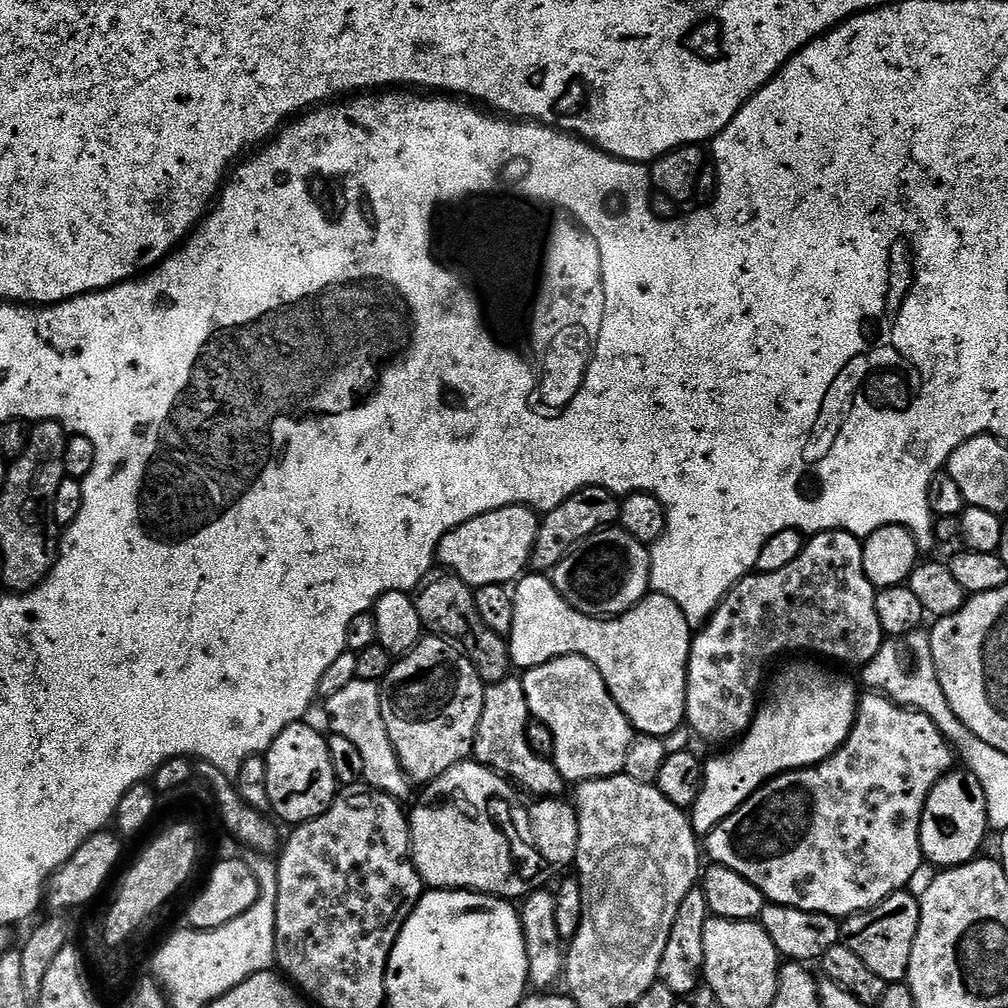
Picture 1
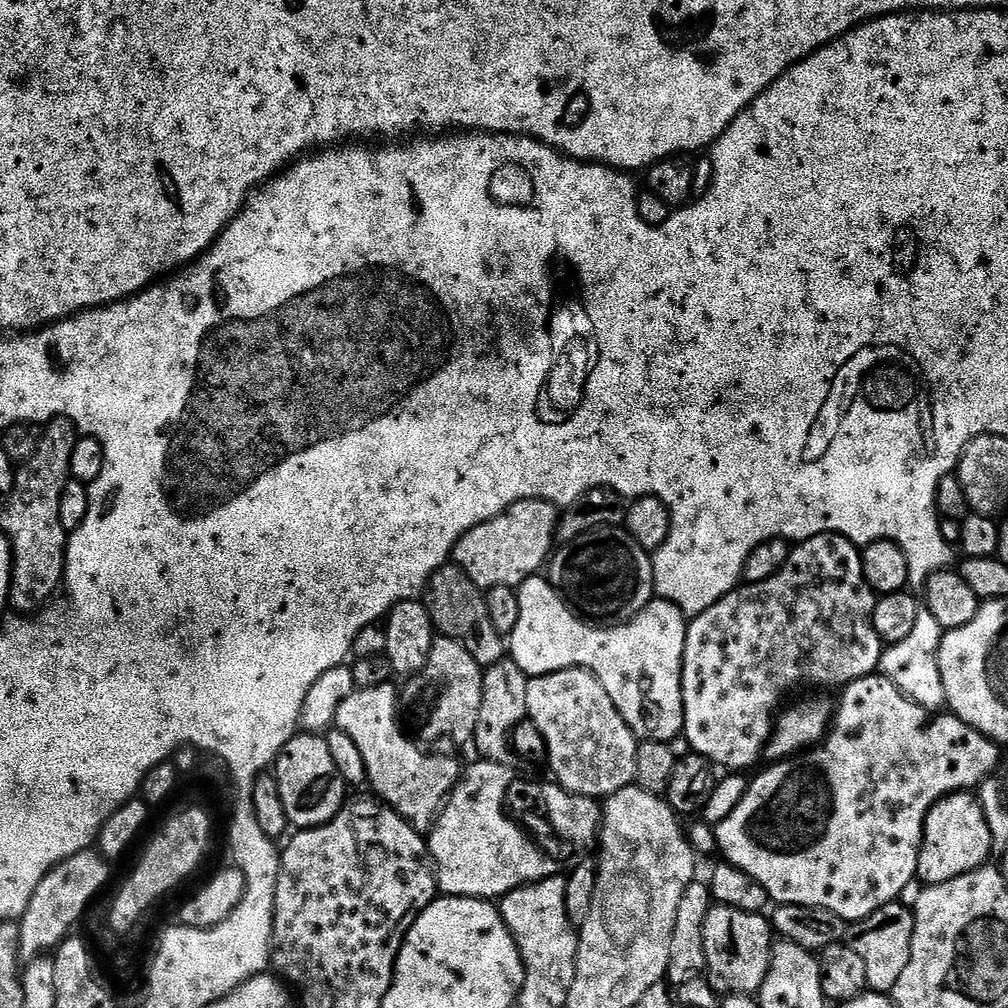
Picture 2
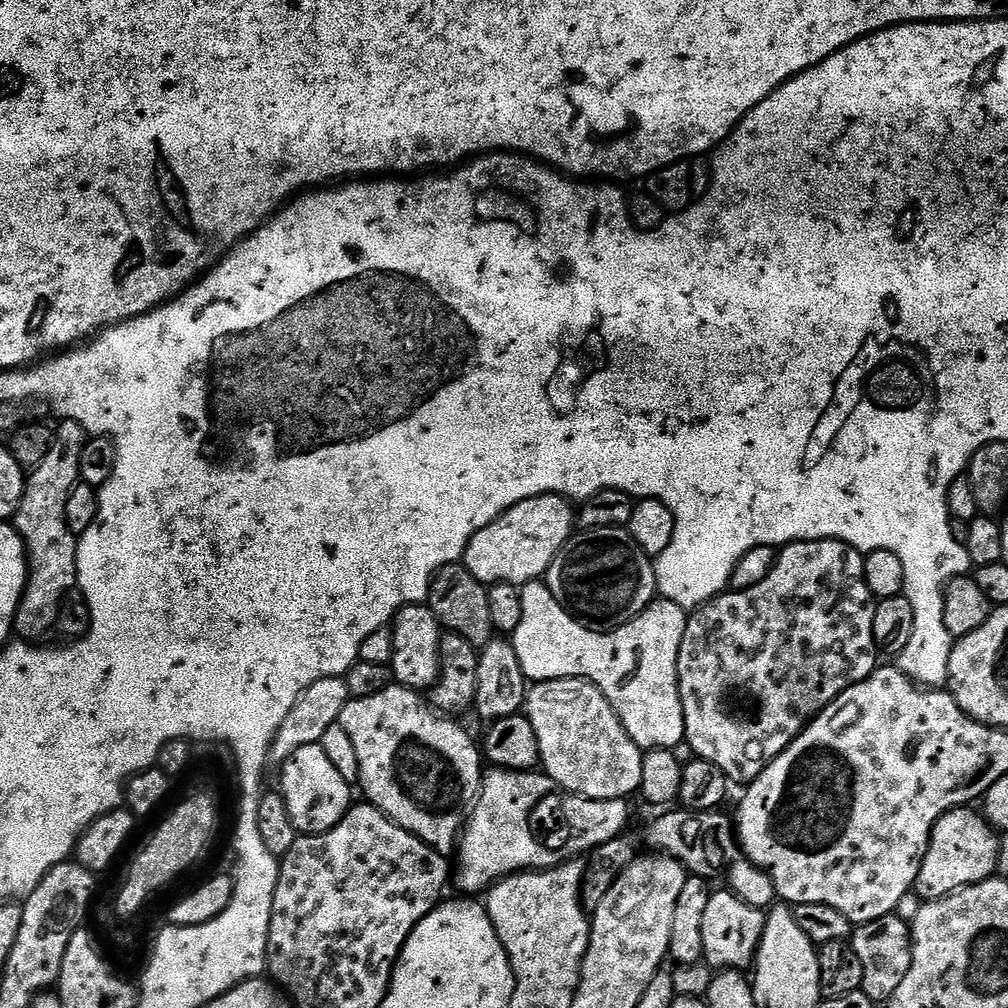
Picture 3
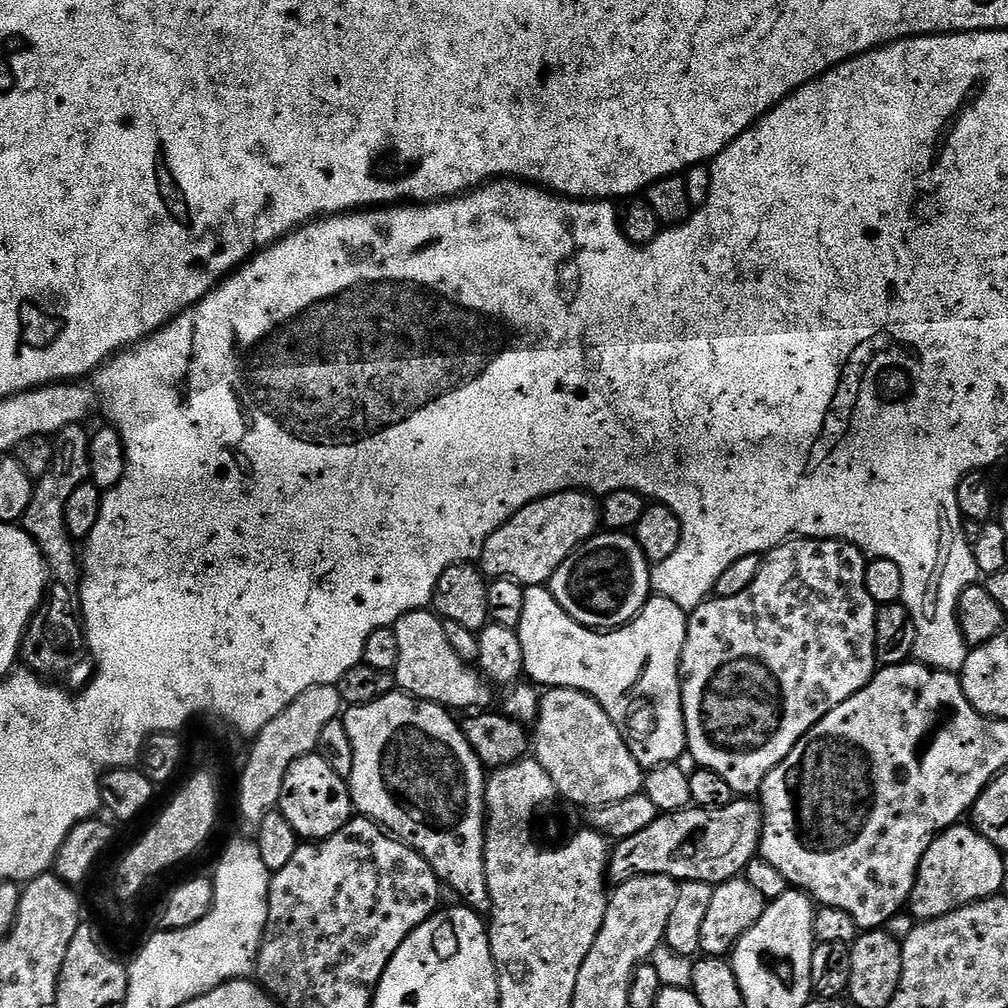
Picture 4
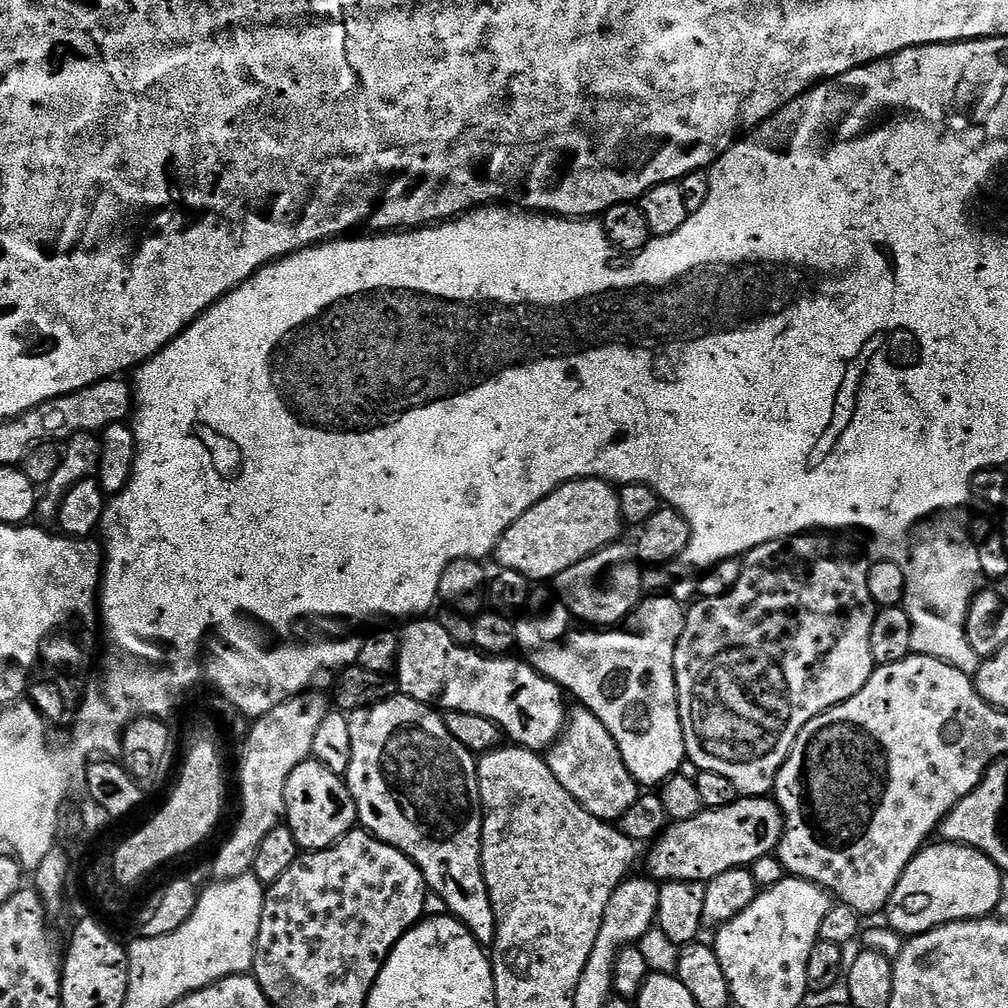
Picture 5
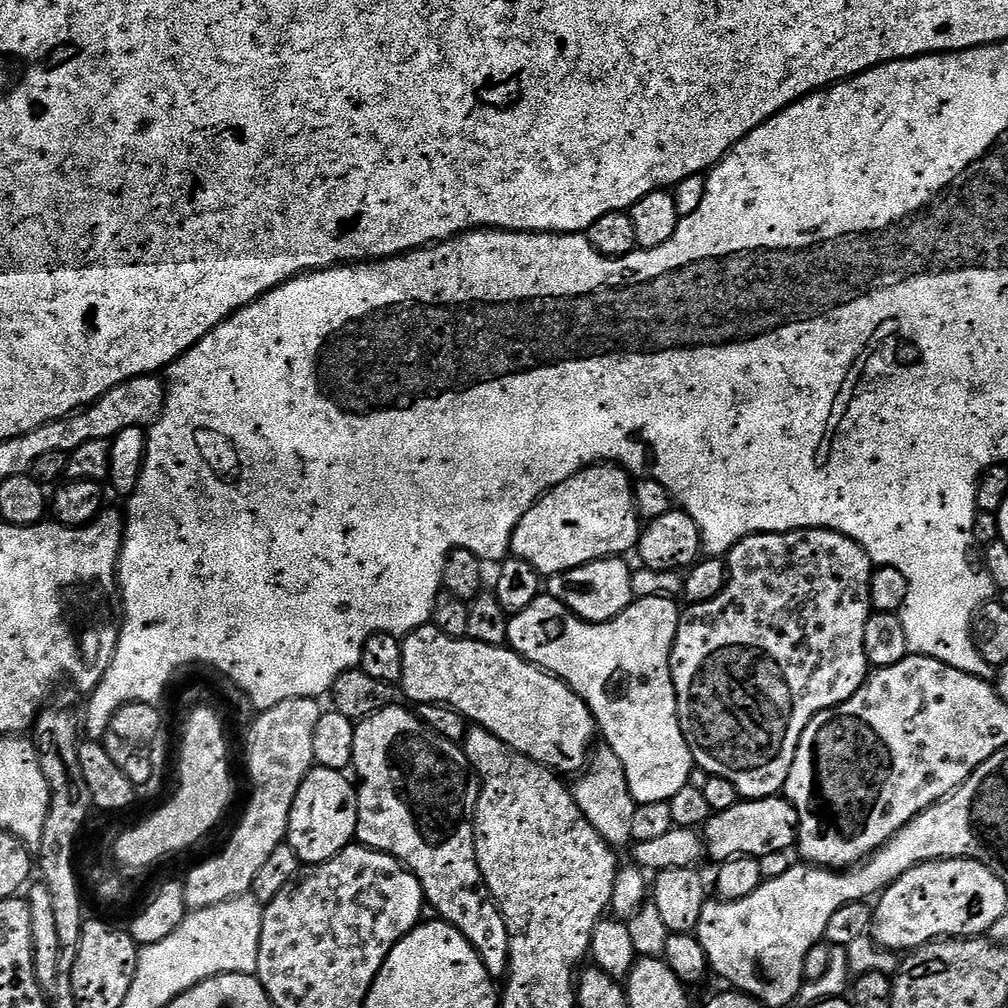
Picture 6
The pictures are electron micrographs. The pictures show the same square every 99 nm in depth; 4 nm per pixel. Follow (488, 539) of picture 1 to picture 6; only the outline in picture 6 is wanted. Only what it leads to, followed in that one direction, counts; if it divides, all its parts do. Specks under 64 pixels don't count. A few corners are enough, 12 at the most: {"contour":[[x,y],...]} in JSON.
{"contour":[[601,462],[518,522],[511,555],[541,577],[640,543],[634,480]]}

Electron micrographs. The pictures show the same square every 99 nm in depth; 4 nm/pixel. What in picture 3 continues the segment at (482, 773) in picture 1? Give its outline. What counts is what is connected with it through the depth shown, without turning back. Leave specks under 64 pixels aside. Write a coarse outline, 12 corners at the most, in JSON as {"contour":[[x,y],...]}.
{"contour":[[540,770],[489,773],[454,856],[483,893],[621,835],[627,799]]}

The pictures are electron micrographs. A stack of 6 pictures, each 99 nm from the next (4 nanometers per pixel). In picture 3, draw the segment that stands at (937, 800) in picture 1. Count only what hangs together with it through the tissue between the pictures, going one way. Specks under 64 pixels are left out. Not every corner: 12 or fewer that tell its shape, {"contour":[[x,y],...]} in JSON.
{"contour":[[975,807],[932,831],[914,891],[941,900],[997,875],[1000,836]]}

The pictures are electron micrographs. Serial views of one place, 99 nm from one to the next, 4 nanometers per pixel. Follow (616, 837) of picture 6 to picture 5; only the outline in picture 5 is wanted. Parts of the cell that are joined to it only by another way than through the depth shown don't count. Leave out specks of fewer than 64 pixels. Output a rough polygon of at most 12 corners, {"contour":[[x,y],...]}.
{"contour":[[576,706],[547,749],[554,778],[619,822],[641,785],[606,726]]}

